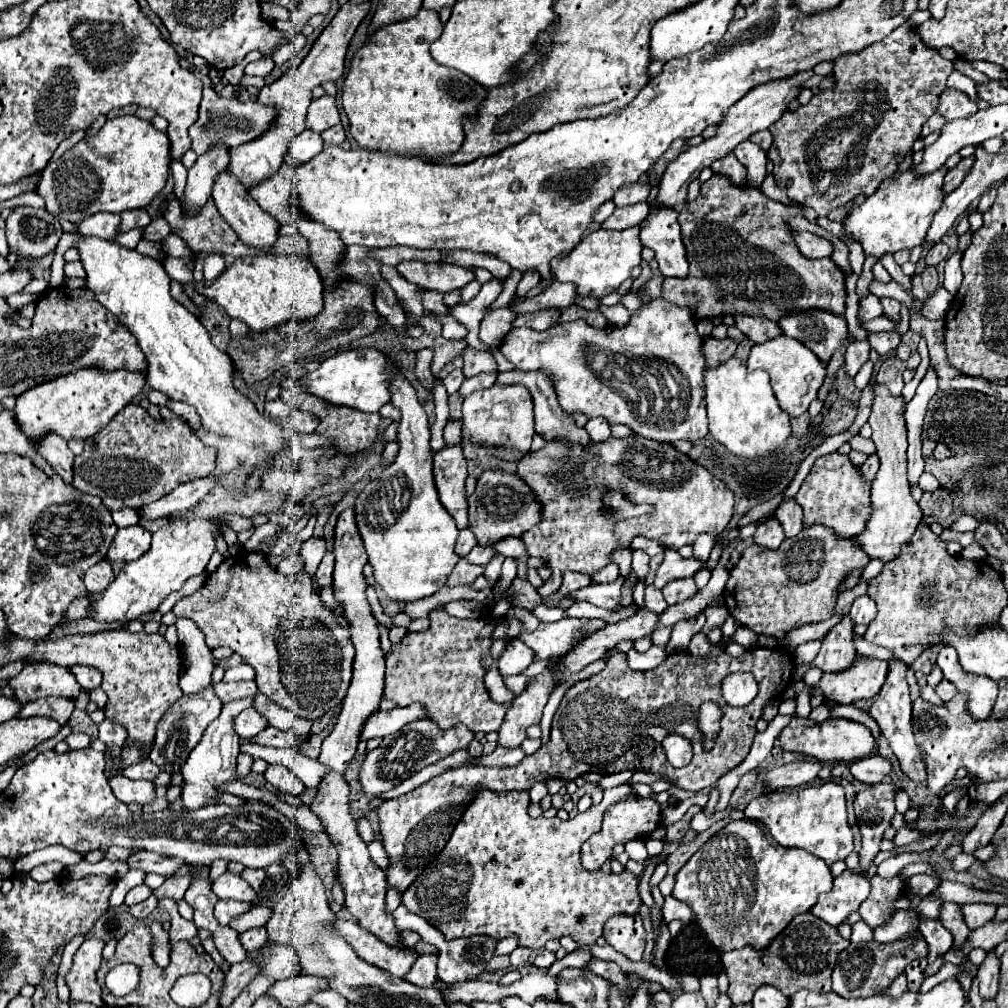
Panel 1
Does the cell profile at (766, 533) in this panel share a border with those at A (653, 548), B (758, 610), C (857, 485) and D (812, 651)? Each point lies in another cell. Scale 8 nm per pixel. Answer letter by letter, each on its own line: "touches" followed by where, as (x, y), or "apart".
A: apart
B: touches (767, 546)
C: apart
D: apart

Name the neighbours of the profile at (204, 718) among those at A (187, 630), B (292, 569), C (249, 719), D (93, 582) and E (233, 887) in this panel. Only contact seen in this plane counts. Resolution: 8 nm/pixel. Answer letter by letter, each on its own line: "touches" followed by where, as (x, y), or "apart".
A: touches (198, 692)
B: apart
C: apart
D: apart
E: apart

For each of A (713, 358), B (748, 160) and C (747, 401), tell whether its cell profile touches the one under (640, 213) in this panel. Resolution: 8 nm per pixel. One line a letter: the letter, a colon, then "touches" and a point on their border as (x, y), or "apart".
A: apart
B: apart
C: apart

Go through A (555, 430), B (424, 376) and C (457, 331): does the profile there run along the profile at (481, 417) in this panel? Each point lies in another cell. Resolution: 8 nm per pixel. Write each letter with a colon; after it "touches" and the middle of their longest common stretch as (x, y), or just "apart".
A: touches (530, 396)
B: apart
C: apart

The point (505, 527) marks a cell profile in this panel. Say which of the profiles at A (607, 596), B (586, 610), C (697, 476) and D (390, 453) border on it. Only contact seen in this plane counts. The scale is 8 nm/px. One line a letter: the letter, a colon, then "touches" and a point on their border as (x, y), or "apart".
A: apart
B: apart
C: touches (534, 498)
D: apart

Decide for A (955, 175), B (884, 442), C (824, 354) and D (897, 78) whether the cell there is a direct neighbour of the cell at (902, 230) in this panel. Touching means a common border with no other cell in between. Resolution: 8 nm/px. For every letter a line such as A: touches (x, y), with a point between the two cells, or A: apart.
A: touches (943, 182)
B: apart
C: apart
D: touches (880, 183)

